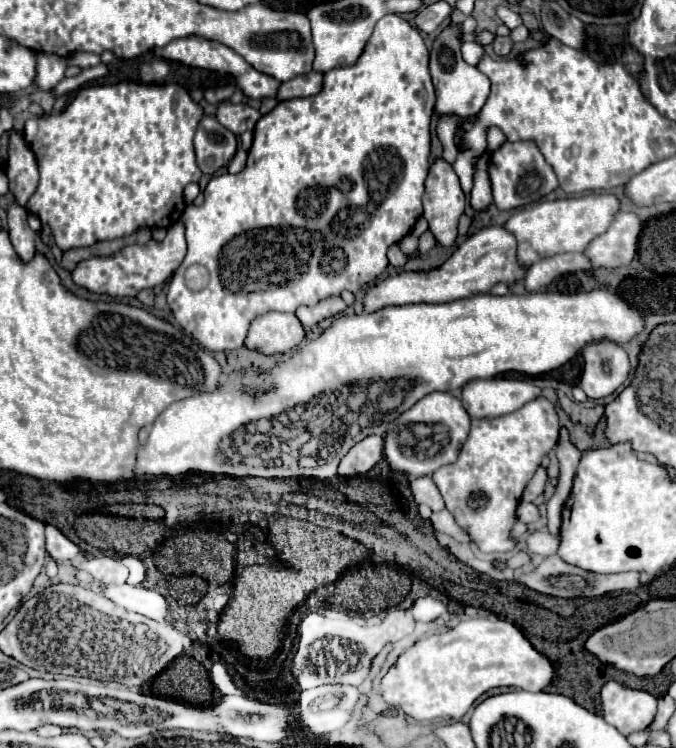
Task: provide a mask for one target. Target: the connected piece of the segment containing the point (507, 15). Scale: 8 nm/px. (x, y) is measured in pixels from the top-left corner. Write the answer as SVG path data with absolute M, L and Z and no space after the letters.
M499 6L499 8L497 8L497 16L499 16L499 20L501 20L509 30L513 30L513 28L517 28L517 26L523 24L521 16L519 16L517 12L513 12L511 8L507 8L507 6Z

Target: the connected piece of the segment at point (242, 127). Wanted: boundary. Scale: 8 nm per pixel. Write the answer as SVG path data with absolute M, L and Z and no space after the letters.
M225 102L225 104L219 104L215 116L235 136L241 136L243 132L253 130L253 126L255 126L255 122L259 120L261 114L259 114L259 110L251 108L249 104L231 104L231 102Z

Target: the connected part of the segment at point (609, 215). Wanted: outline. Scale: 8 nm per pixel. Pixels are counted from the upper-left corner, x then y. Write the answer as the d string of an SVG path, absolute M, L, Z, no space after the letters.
M585 194L577 198L541 202L533 208L523 208L507 220L505 228L517 238L519 262L523 266L531 266L539 258L549 258L563 252L583 252L593 238L607 232L619 210L621 202L615 194Z

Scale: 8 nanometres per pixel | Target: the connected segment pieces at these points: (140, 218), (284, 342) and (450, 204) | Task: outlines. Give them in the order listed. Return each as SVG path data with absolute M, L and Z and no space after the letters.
M119 82L113 86L85 86L77 92L77 96L73 98L73 102L59 114L49 114L49 116L41 116L41 118L29 118L25 122L25 130L23 130L23 138L27 140L29 148L33 150L37 164L39 164L39 188L35 190L35 194L29 198L27 202L27 210L37 214L39 220L43 224L49 224L53 238L57 242L57 246L61 250L69 250L69 248L79 248L85 244L95 244L97 240L113 240L117 236L125 236L125 234L133 234L137 228L147 226L147 228L169 228L171 224L175 224L181 216L181 212L185 210L185 202L183 202L183 188L189 182L199 182L201 178L201 170L197 166L197 158L195 158L195 146L193 146L193 134L197 128L197 122L201 120L203 110L201 106L197 106L191 98L189 92L179 86L179 84L137 84L137 82Z
M267 312L249 328L245 346L261 354L285 354L305 340L305 328L295 314Z
M437 160L425 180L423 218L441 246L451 246L457 238L457 222L465 210L465 194L461 192L453 166Z

